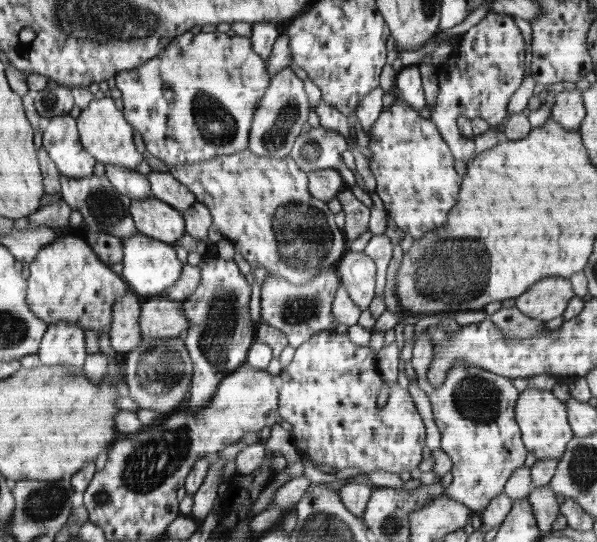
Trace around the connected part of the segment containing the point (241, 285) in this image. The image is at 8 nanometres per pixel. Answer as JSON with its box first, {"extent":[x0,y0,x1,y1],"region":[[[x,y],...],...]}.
{"extent":[181,247,256,410],"region":[[[216,247],[202,254],[198,264],[200,282],[197,289],[181,302],[189,331],[183,343],[193,363],[191,399],[189,410],[197,410],[213,398],[217,385],[237,368],[244,365],[249,349],[255,341],[256,329],[249,314],[251,286],[239,270],[235,260],[225,261],[217,254]]]}

